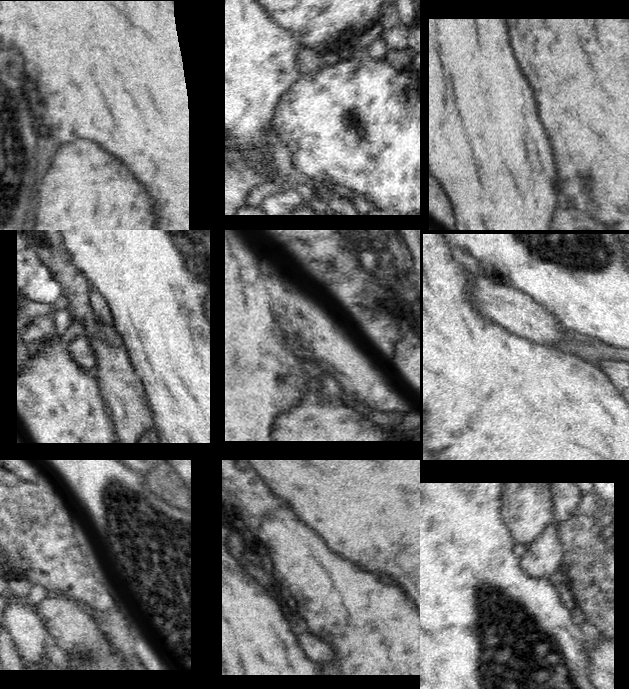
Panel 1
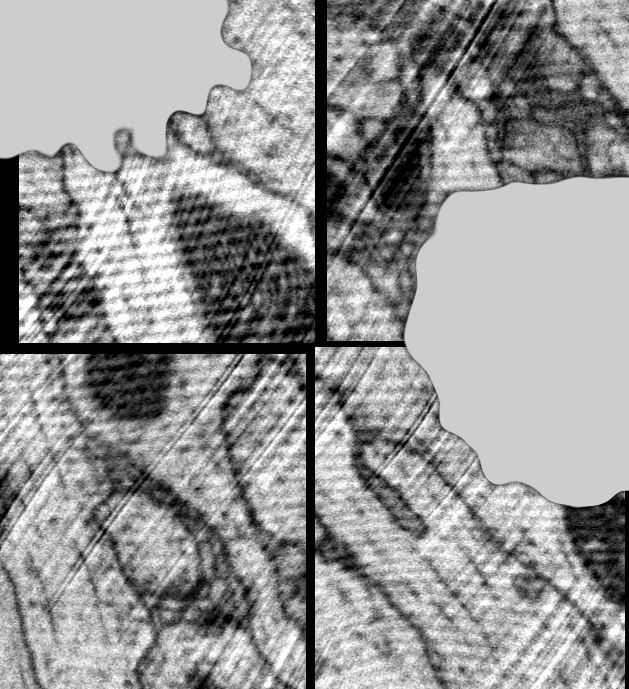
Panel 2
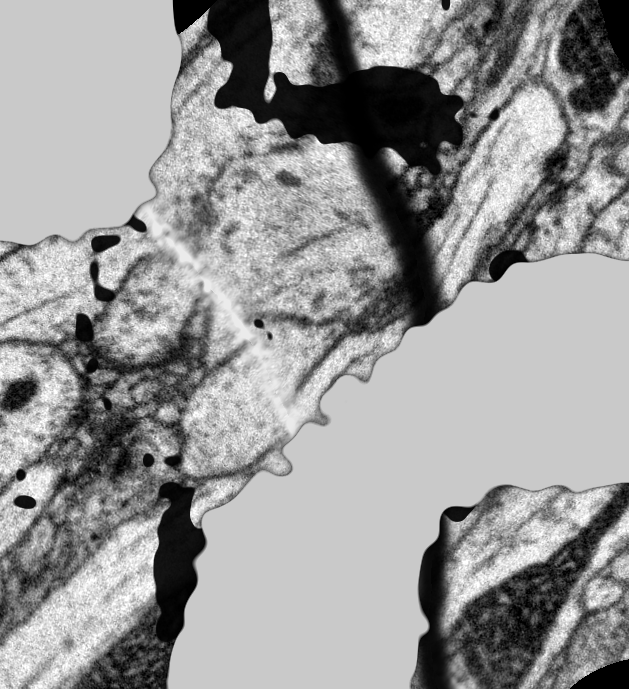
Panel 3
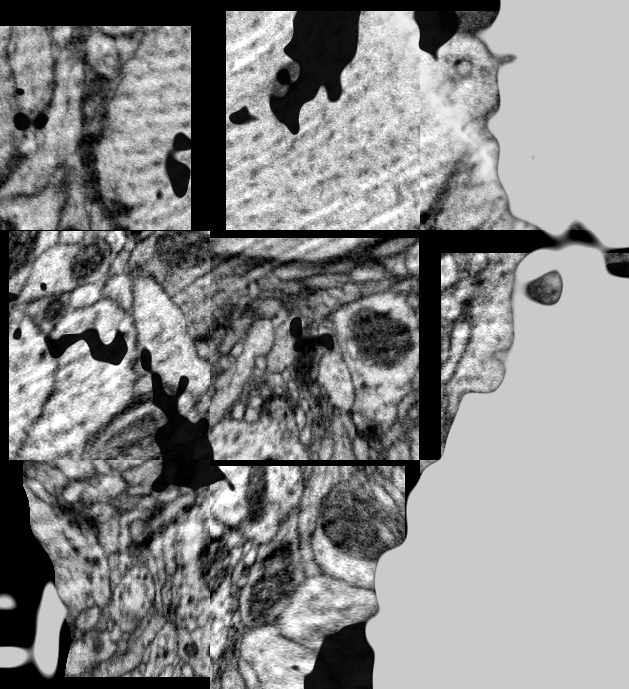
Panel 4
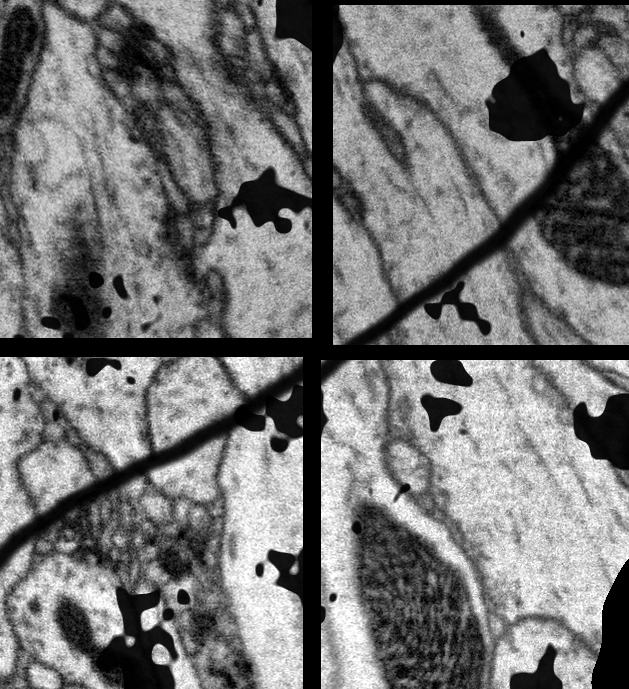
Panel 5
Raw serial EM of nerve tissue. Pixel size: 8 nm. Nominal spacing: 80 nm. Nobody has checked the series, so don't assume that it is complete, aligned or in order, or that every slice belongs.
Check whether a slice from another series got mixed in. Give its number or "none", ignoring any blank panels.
4

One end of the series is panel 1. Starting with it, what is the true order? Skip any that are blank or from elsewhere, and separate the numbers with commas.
1, 3, 5, 2

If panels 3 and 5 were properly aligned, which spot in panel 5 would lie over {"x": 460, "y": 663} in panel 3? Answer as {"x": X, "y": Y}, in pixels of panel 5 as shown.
{"x": 566, "y": 223}

